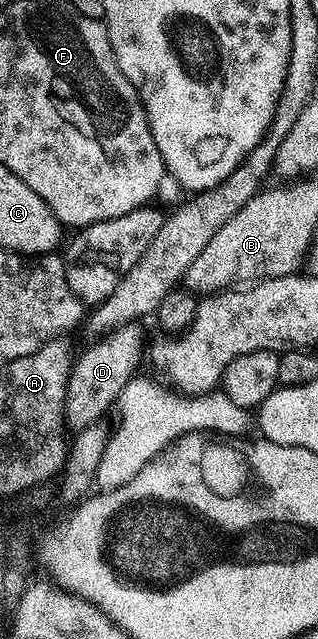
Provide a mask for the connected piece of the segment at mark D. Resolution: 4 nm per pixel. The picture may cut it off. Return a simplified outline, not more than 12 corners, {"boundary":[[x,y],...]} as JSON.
{"boundary":[[138,323],[73,362],[62,414],[77,433],[117,404],[144,353]]}

